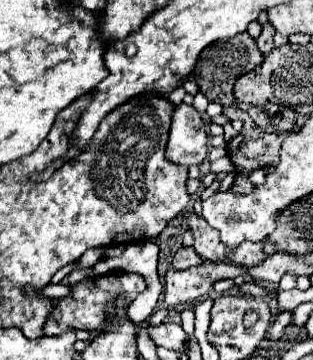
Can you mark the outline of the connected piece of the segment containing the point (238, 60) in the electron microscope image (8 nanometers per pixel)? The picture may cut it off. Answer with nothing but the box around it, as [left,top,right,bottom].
[195,33,263,107]

